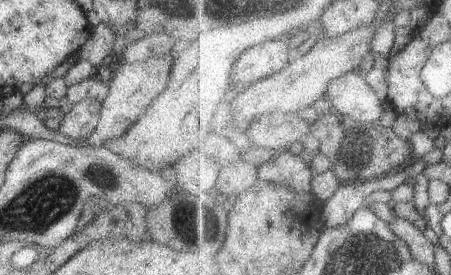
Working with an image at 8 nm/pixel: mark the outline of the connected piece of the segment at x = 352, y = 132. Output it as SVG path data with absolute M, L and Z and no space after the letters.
M338 110L319 113L319 119L311 124L310 134L322 142L320 152L330 158L332 169L344 184L385 177L394 172L399 164L400 168L406 164L408 169L415 166L417 157L413 144L400 137L394 127L384 127L381 123L362 124Z

